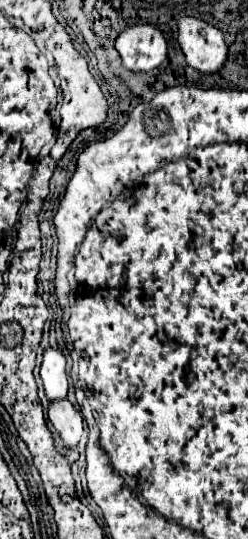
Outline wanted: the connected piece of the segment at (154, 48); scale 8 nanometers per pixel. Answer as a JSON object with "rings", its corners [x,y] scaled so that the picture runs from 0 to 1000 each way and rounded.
{"rings":[[[524,48],[468,71],[468,93],[524,134],[605,134],[669,111],[669,74],[621,48]]]}

